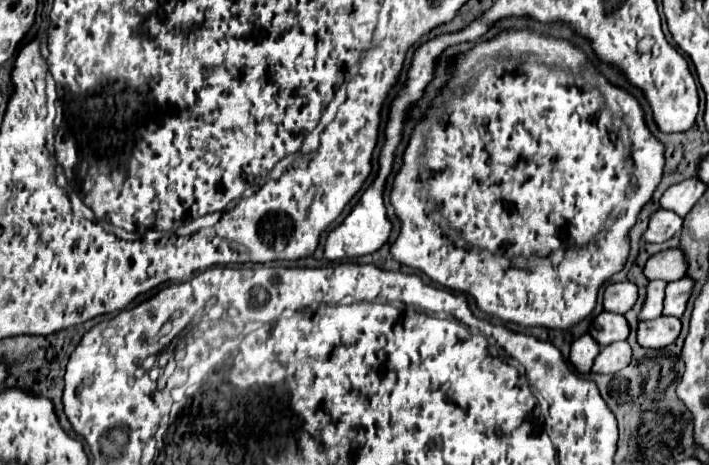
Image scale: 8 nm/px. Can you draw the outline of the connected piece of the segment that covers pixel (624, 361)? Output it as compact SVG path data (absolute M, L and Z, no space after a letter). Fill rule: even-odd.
M617 342L613 346L605 346L601 350L601 354L595 358L593 364L593 372L599 374L615 374L619 370L623 370L625 366L629 366L633 356L633 350L627 342Z

